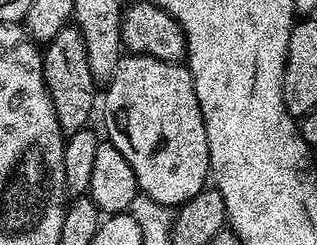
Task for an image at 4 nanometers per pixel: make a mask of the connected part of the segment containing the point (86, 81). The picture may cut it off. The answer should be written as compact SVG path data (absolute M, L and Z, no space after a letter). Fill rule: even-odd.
M73 25L62 27L47 42L43 50L42 76L46 88L56 109L57 120L60 121L63 134L70 136L87 126L94 105L94 87L96 81L88 69L87 51L84 49L82 35Z

